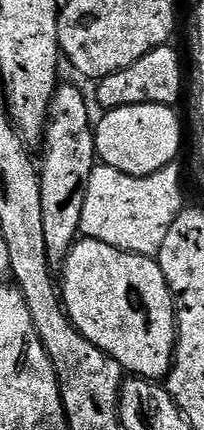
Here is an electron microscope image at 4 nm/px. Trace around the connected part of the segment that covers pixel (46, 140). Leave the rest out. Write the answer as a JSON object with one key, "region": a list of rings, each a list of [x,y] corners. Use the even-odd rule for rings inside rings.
{"region":[[[66,81],[55,88],[55,96],[49,105],[47,130],[43,132],[43,165],[38,168],[41,185],[41,222],[45,228],[45,249],[52,264],[62,264],[71,252],[81,232],[81,209],[85,205],[85,193],[89,177],[97,165],[95,154],[95,129],[87,99]]]}

